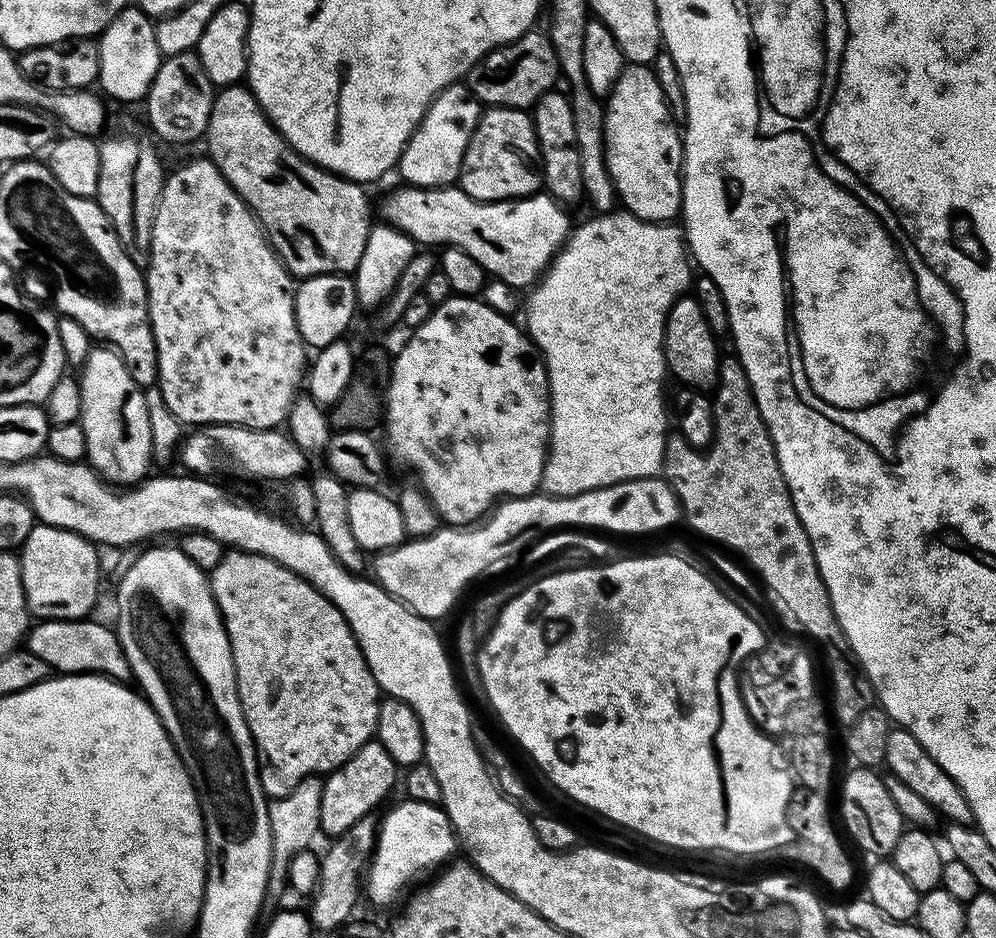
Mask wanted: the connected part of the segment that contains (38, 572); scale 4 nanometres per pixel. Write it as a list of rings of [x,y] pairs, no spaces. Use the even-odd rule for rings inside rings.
[[[41,523],[32,527],[18,552],[21,581],[31,615],[40,620],[85,619],[96,604],[96,591],[100,588],[100,556],[96,552],[99,552],[97,545],[77,532]]]

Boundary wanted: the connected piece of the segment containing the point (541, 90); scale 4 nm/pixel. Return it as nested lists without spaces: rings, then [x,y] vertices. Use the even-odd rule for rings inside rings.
[[[529,30],[511,44],[492,49],[487,57],[473,66],[466,77],[468,91],[480,101],[481,105],[493,108],[523,108],[531,109],[537,100],[557,87],[556,80],[561,79],[558,54],[554,54],[552,39],[543,31]]]

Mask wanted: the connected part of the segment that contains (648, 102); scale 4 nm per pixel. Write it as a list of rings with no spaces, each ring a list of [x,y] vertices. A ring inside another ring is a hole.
[[[629,63],[625,67],[624,72],[618,78],[618,82],[612,87],[610,95],[606,100],[606,111],[604,114],[604,138],[608,145],[606,148],[607,158],[608,158],[608,172],[615,181],[616,185],[614,188],[615,195],[618,197],[627,211],[633,212],[638,218],[643,220],[650,220],[653,222],[668,222],[673,219],[672,215],[679,213],[682,208],[682,161],[684,159],[684,145],[682,143],[681,137],[678,135],[678,128],[676,132],[677,125],[674,123],[671,116],[668,114],[668,103],[664,101],[664,95],[662,94],[662,86],[658,86],[658,78],[656,77],[655,71],[649,65],[646,64],[633,64]]]

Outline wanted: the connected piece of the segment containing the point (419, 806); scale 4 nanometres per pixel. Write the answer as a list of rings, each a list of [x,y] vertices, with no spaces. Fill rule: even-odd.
[[[409,798],[403,801],[381,819],[376,849],[366,870],[364,892],[374,904],[390,903],[412,880],[451,861],[452,851],[458,848],[456,831],[443,807]]]

